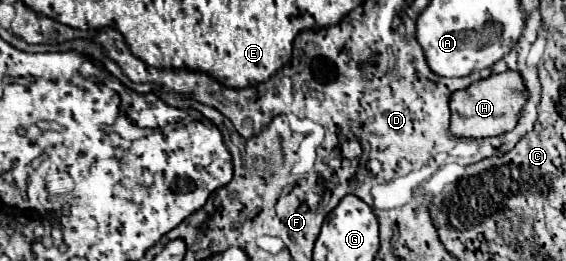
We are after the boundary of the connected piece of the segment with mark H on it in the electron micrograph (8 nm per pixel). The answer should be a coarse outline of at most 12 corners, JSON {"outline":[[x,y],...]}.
{"outline":[[519,72],[449,98],[453,138],[509,132],[527,100]]}

